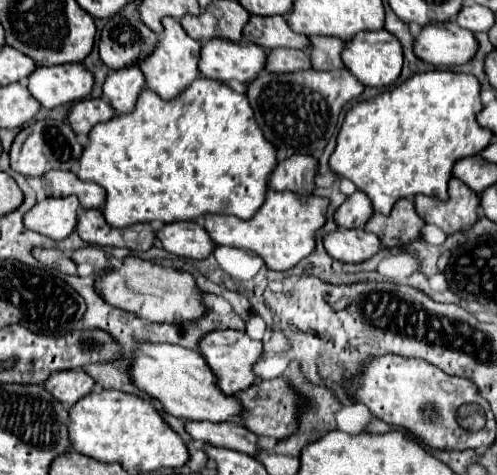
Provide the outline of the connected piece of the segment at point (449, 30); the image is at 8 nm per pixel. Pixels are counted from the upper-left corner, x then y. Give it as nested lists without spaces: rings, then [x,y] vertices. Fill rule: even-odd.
[[[455,20],[437,26],[425,26],[417,36],[417,56],[437,68],[461,66],[473,60],[479,42],[473,32],[461,28]]]

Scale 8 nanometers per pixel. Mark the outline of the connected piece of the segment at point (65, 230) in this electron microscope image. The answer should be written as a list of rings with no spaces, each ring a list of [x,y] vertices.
[[[45,198],[37,202],[25,214],[25,226],[33,232],[49,236],[51,240],[65,240],[75,232],[79,218],[79,200],[67,198]]]

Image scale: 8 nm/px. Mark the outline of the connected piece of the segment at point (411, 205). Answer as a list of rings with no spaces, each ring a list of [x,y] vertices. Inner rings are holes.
[[[403,198],[393,206],[387,218],[383,214],[373,214],[371,220],[365,224],[365,230],[377,234],[383,246],[397,248],[411,244],[413,240],[421,240],[423,226],[425,222],[415,210],[415,200]]]

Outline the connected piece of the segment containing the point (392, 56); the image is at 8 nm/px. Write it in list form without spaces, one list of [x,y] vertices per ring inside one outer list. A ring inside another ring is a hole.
[[[387,30],[357,34],[357,38],[353,38],[353,42],[347,42],[347,46],[345,46],[345,50],[343,50],[341,56],[343,56],[345,68],[351,70],[357,76],[357,80],[361,84],[365,84],[365,86],[389,88],[401,76],[401,68],[403,68],[403,46]]]

